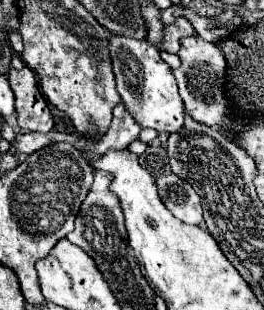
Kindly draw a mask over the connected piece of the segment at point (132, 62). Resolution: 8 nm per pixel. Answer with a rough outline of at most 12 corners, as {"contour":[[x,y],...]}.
{"contour":[[110,38],[122,104],[142,128],[174,134],[184,106],[150,42]]}

